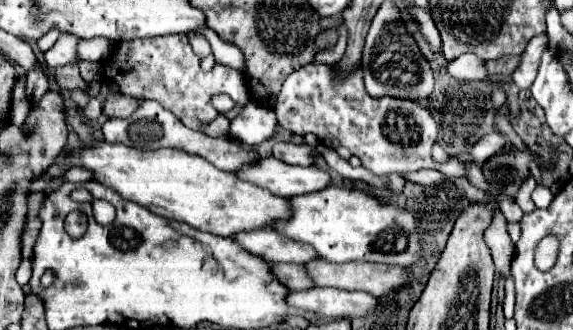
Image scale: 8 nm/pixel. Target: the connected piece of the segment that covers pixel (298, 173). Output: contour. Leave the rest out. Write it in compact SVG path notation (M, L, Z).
M265 157L255 165L241 169L237 175L263 189L269 189L273 195L287 197L287 199L295 195L321 191L331 183L331 177L325 169L319 169L315 165L295 167L277 161L275 157Z

